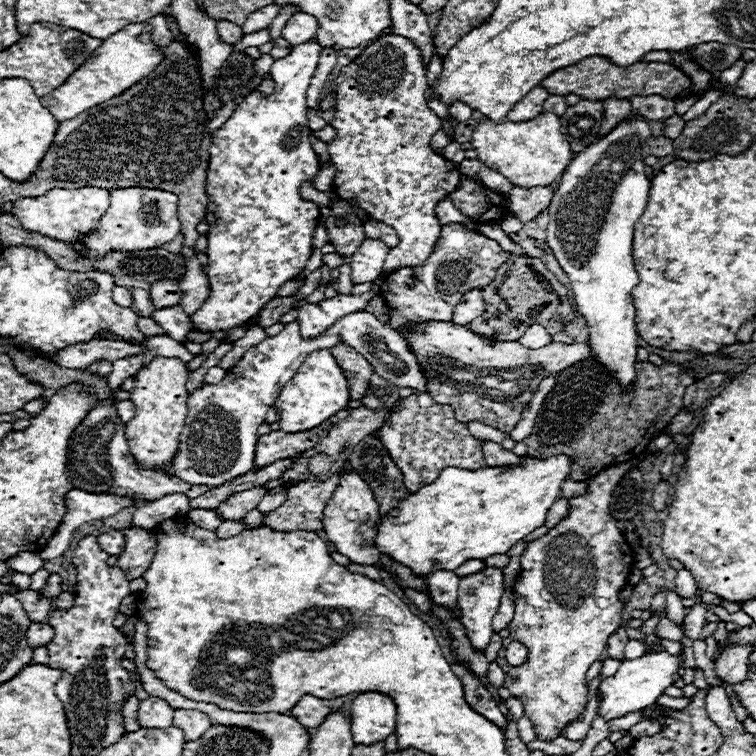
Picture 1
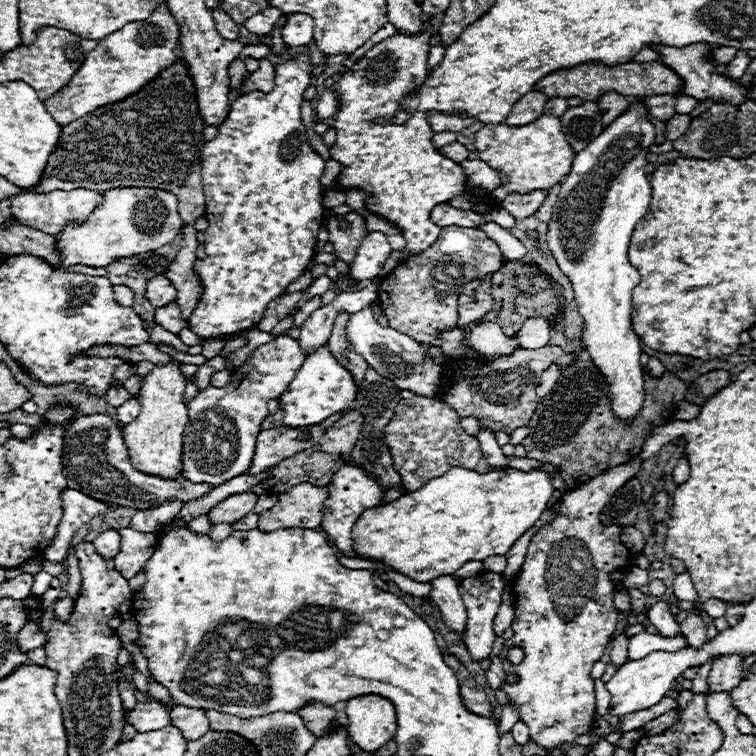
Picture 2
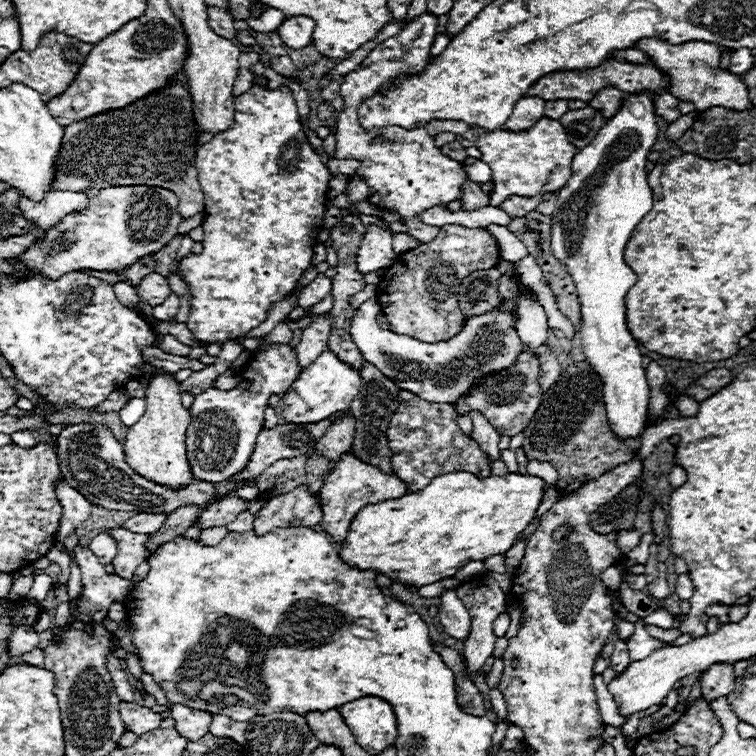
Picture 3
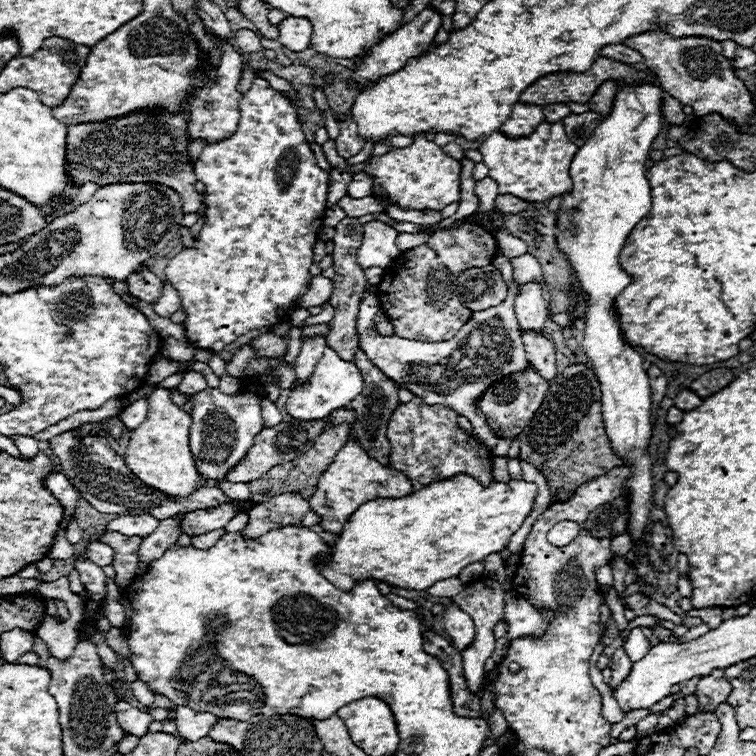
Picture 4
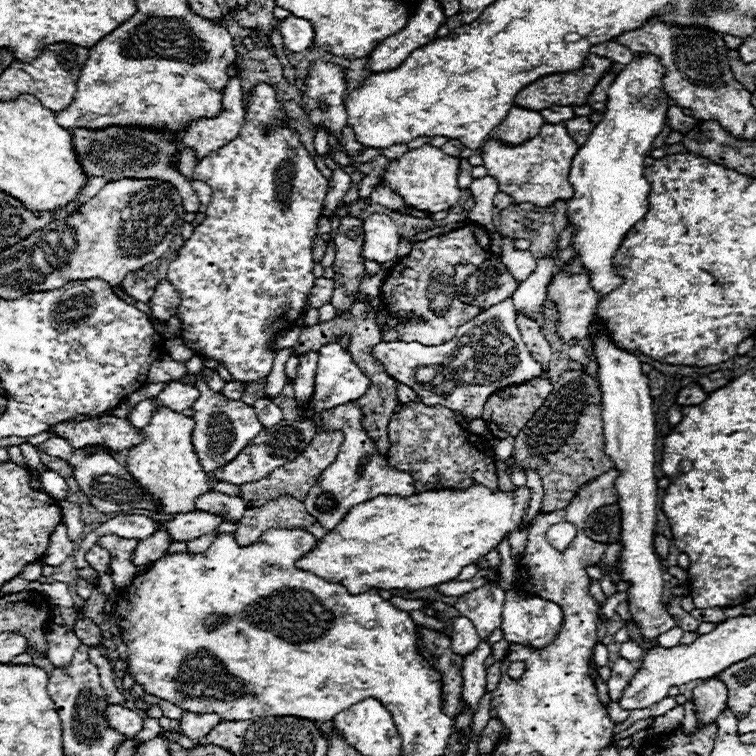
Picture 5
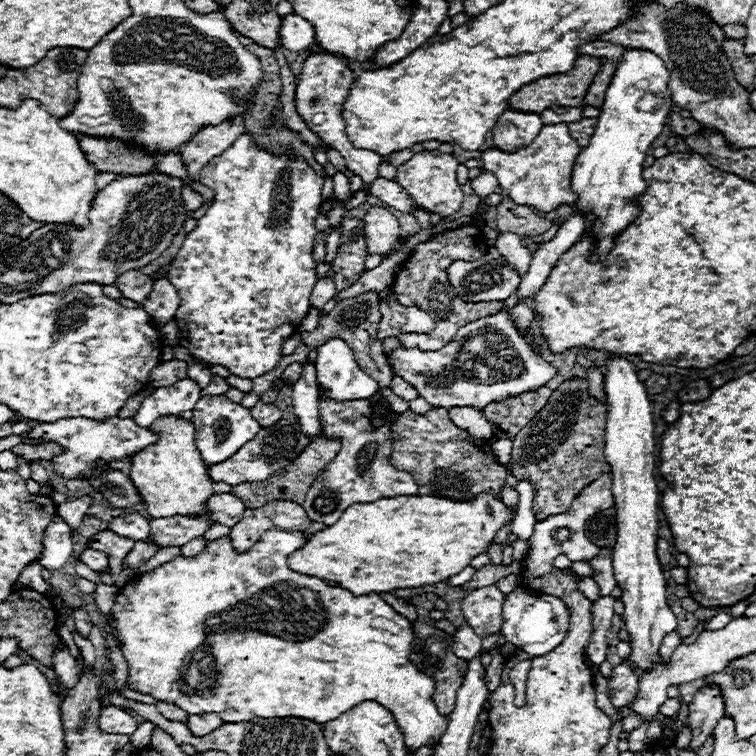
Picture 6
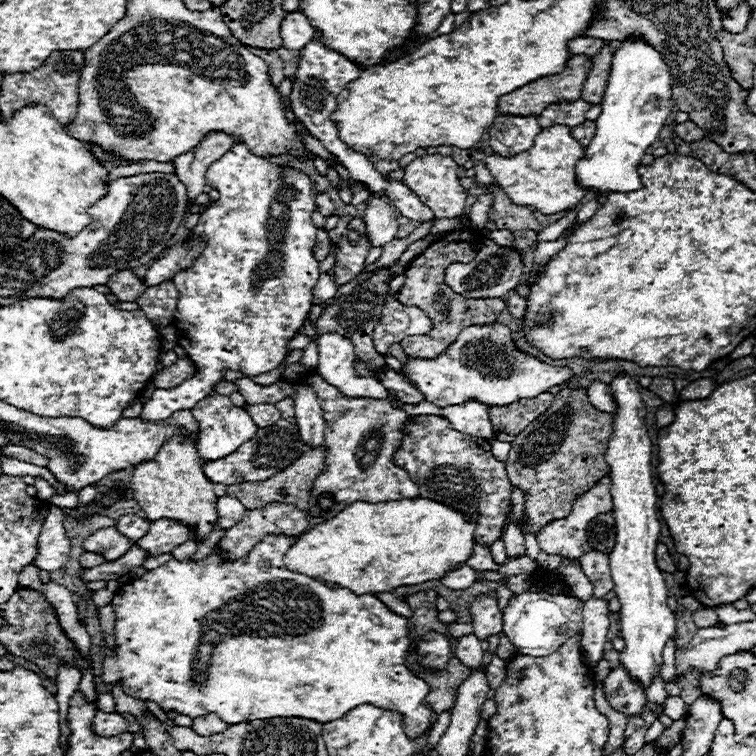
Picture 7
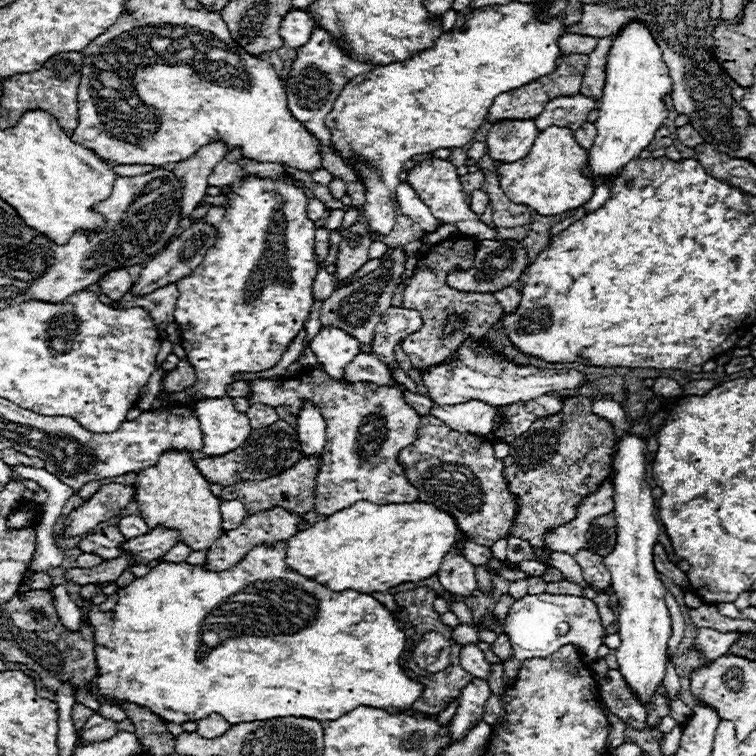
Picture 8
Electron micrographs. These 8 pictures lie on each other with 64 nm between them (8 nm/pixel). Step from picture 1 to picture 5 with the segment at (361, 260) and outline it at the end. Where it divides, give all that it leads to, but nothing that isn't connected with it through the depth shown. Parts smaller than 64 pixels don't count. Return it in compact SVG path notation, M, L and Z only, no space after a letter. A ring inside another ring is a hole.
M370 214L364 220L364 260L388 262L396 256L400 232L386 214Z

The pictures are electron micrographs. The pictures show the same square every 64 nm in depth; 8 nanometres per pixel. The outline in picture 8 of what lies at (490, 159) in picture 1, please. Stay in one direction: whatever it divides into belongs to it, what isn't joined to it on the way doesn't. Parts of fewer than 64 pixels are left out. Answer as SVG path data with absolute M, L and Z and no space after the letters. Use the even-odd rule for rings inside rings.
M550 126L542 130L532 150L524 160L516 164L498 164L498 178L504 194L516 204L528 204L542 216L556 216L574 208L584 206L594 194L594 180L582 174L582 168L588 162L588 152L578 146L574 132L570 128Z

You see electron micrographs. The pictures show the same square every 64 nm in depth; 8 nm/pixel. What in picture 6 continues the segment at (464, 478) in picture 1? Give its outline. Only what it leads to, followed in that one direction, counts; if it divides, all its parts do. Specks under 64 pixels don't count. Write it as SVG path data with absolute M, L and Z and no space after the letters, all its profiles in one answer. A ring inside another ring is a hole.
M480 494L476 500L454 502L448 498L436 496L398 496L398 498L380 498L368 504L352 504L336 520L336 524L318 530L308 536L308 542L294 550L288 556L288 568L322 578L332 586L350 590L352 594L370 594L370 592L392 592L396 588L418 588L424 584L444 582L446 578L458 574L470 564L474 556L484 552L500 526L510 518L510 510L502 500L492 498L490 494ZM486 506L492 508L492 514L486 512Z

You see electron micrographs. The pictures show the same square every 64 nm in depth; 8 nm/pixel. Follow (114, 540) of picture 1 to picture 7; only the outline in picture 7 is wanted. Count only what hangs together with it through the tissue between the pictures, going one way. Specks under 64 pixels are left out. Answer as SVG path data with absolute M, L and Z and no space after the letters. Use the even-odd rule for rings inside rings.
M84 552L84 554L78 558L78 564L80 564L82 568L94 568L94 566L98 566L98 564L102 564L102 562L106 562L104 556L94 554L94 552Z

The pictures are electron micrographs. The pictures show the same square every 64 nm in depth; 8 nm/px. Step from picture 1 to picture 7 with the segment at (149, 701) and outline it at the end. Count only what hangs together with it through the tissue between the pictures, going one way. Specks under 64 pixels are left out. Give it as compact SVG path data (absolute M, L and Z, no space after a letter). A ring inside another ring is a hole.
M98 710L92 720L92 732L96 736L116 736L120 732L126 732L126 720L118 712L106 714L106 712Z

